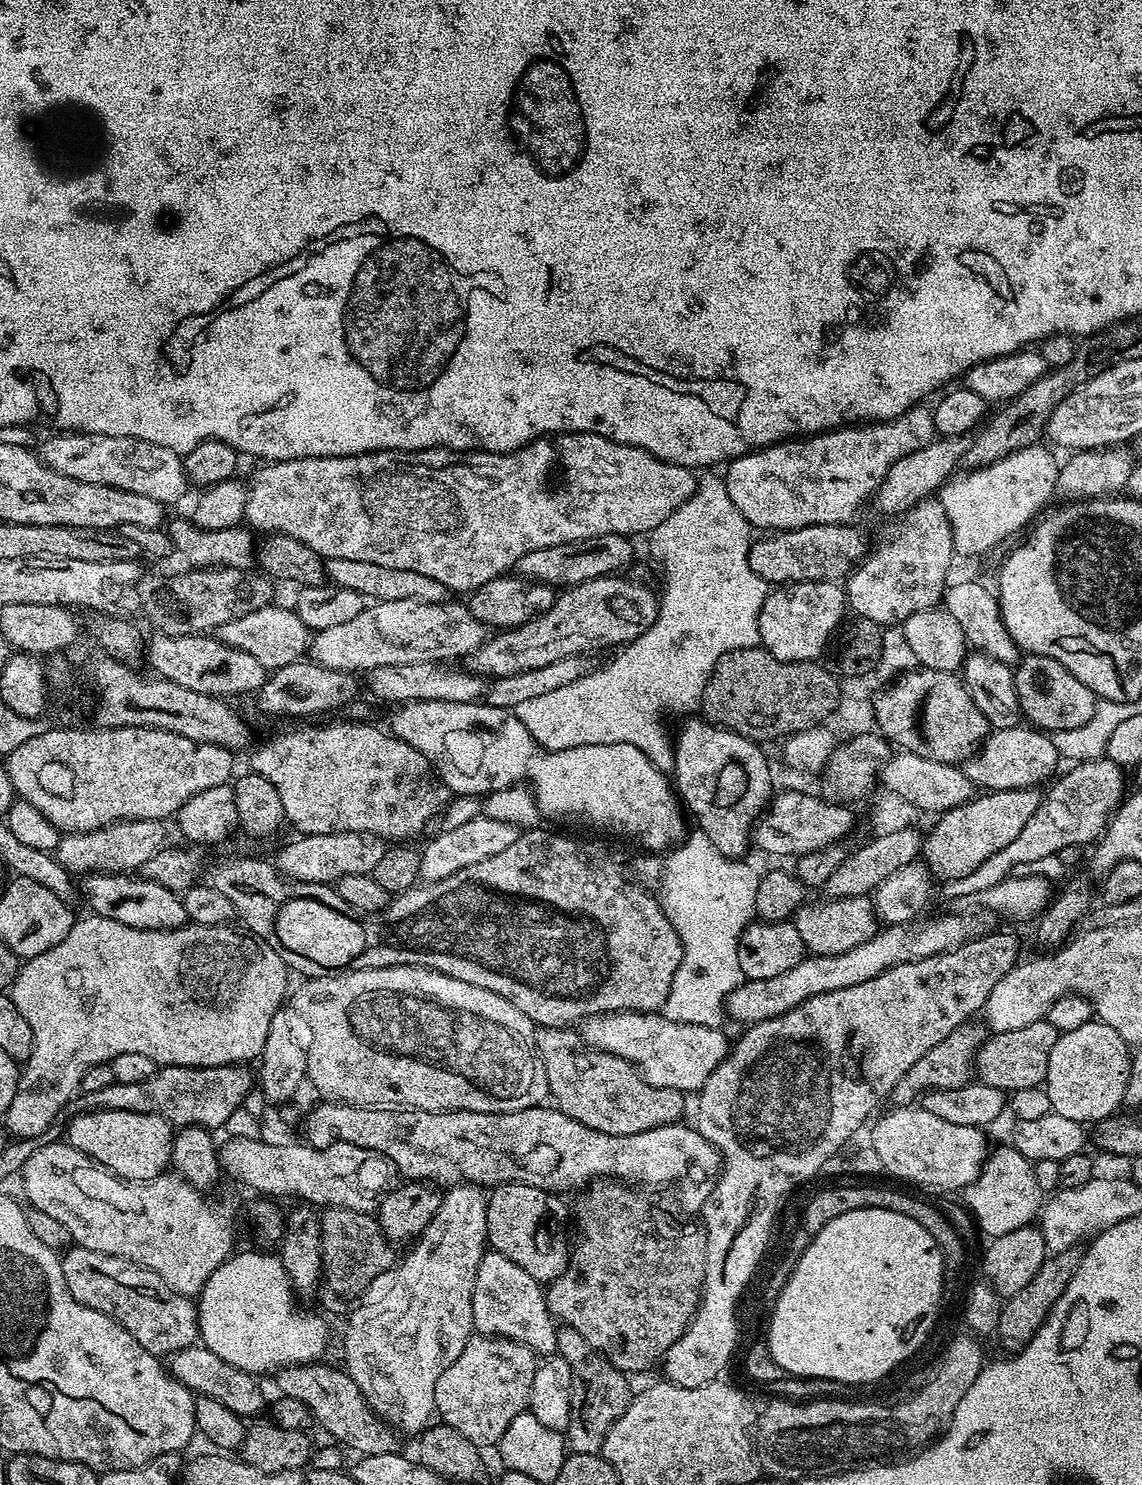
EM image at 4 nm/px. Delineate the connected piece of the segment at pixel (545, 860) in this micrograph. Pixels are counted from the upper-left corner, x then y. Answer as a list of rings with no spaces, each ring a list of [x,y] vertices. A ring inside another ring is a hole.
[[[536,828],[533,832],[521,831],[515,842],[506,846],[502,854],[486,858],[450,878],[421,882],[415,888],[393,895],[383,912],[360,912],[358,920],[364,924],[364,932],[372,938],[386,938],[386,970],[392,970],[397,964],[421,964],[424,968],[433,968],[452,980],[461,980],[472,988],[485,988],[488,992],[497,992],[504,1000],[509,1000],[522,1015],[544,1028],[562,1028],[576,1026],[589,1016],[601,1016],[607,1012],[654,1012],[663,1009],[670,994],[670,986],[682,966],[684,946],[675,926],[666,918],[660,882],[662,879],[662,860],[656,854],[631,856],[628,852],[615,852],[596,840],[575,840],[572,836],[559,836],[556,832],[543,832]]]

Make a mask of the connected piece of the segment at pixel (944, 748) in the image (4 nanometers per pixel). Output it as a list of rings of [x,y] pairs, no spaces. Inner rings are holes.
[[[915,668],[884,688],[872,700],[876,728],[881,736],[901,751],[943,764],[959,765],[983,743],[990,731],[984,714],[957,673]]]

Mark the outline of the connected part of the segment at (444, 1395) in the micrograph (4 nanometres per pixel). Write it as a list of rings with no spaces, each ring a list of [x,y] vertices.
[[[474,1334],[466,1342],[462,1354],[442,1370],[438,1382],[434,1386],[434,1402],[436,1403],[435,1415],[443,1423],[454,1426],[458,1434],[470,1438],[474,1446],[481,1450],[499,1445],[502,1434],[506,1434],[506,1426],[518,1418],[518,1414],[529,1411],[530,1386],[534,1386],[534,1374],[538,1357],[526,1346],[513,1340],[505,1340],[502,1336],[481,1336]]]

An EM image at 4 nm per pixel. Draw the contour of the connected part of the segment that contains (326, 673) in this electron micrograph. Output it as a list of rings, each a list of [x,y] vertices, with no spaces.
[[[301,658],[299,660],[295,660],[294,662],[290,662],[290,666],[282,666],[281,668],[275,669],[269,675],[267,682],[265,682],[260,689],[255,693],[254,699],[256,699],[256,704],[261,708],[262,711],[265,712],[268,716],[308,716],[304,718],[316,718],[319,712],[330,712],[334,708],[340,708],[343,704],[348,704],[352,699],[355,698],[356,695],[359,694],[361,688],[362,692],[362,680],[357,673],[354,672],[343,672],[342,670],[332,670],[327,668],[326,666],[322,666],[321,664],[316,664],[311,658]]]

